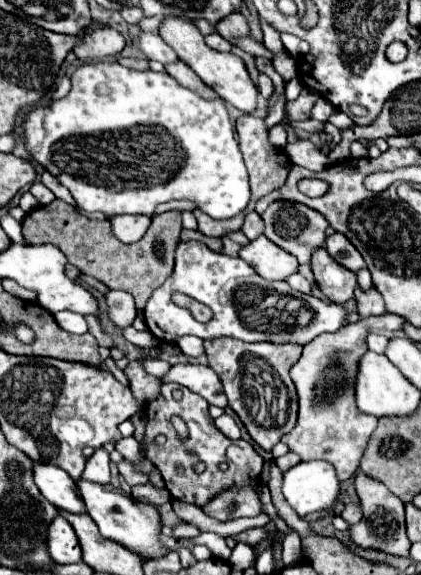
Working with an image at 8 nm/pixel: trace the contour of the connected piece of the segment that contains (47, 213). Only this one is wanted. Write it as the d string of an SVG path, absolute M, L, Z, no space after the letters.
M55 199L49 205L41 205L25 215L23 239L27 243L53 243L57 245L83 275L91 275L103 281L109 289L121 289L135 297L137 309L143 309L151 293L171 275L175 263L175 245L181 233L181 213L167 211L153 217L153 223L145 237L137 243L125 245L111 233L109 221L91 221L79 215L71 205Z

